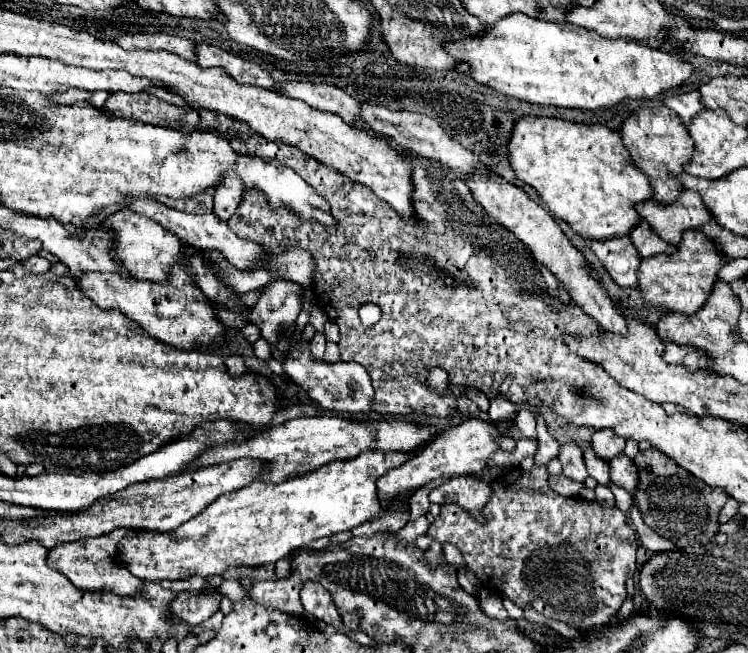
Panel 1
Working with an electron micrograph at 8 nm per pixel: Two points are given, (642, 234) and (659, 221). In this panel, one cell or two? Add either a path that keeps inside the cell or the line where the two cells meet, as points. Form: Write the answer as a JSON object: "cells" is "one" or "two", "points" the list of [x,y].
{"cells":"two","points":[[642,219],[646,220],[655,231],[655,234],[658,234],[665,242],[676,245]]}

